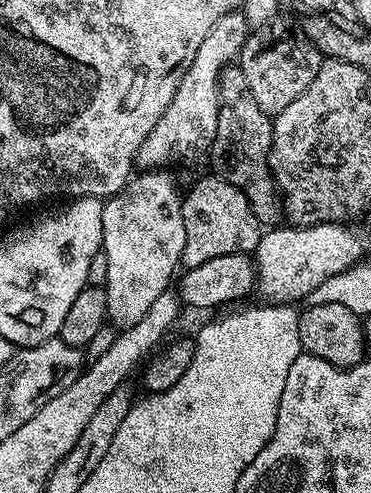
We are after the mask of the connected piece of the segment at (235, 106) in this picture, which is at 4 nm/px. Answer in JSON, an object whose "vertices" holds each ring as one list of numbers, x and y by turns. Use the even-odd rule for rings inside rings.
{"vertices":[[237,64,223,67,219,76,219,111,217,112,217,132,211,139,209,155,210,169,221,180,229,180,233,188,245,192,253,203,276,201,277,187,271,171,271,145,273,144,272,115,257,108,257,99,245,81,245,72]]}

